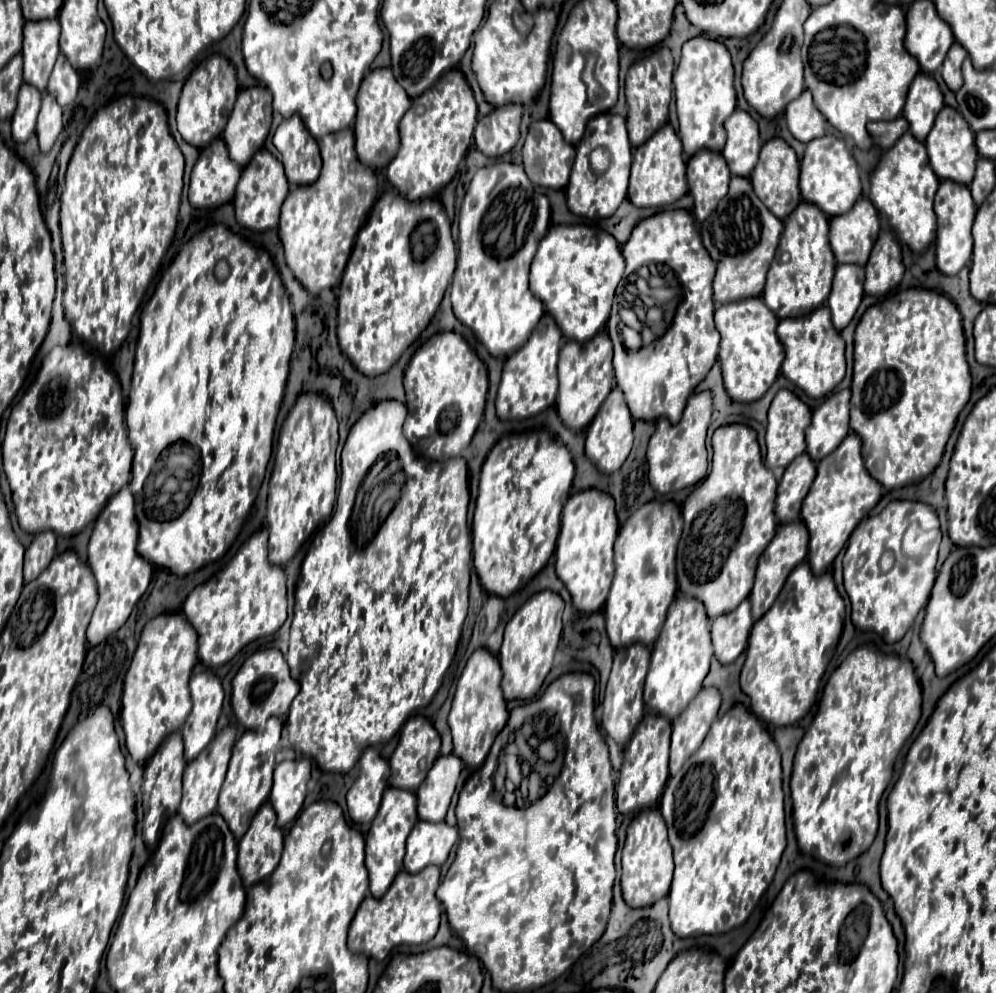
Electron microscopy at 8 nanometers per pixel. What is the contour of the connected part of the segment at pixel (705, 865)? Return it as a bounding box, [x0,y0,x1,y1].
[660,705,786,937]

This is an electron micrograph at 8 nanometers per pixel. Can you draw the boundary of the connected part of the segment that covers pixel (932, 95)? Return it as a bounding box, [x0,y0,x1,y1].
[902,73,944,143]

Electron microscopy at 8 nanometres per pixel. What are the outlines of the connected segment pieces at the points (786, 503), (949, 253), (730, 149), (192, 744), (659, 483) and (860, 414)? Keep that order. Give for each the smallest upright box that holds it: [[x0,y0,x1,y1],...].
[[774,453,816,523],[934,181,976,275],[722,109,762,179],[182,671,224,761],[648,391,712,495],[850,289,972,489]]

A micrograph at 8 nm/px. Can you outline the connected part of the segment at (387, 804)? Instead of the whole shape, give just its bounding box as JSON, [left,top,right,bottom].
[366,789,418,899]

